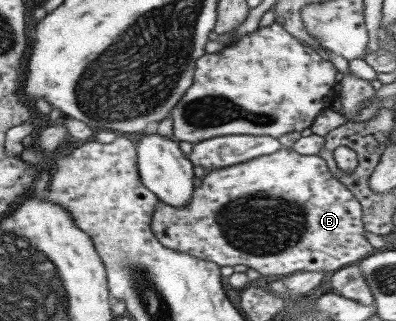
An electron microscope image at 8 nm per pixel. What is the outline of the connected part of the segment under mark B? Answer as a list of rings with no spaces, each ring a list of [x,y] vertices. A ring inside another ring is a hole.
[[[281,148],[272,154],[258,156],[258,158],[244,161],[243,163],[234,163],[226,168],[219,168],[205,172],[204,177],[200,180],[200,186],[193,188],[190,200],[180,208],[164,204],[158,201],[153,208],[150,221],[150,230],[156,237],[156,240],[164,247],[191,254],[194,258],[207,260],[217,264],[218,266],[236,266],[236,264],[244,264],[247,268],[256,270],[262,276],[278,276],[289,275],[293,272],[328,272],[328,270],[338,270],[340,267],[349,265],[351,262],[357,262],[368,254],[373,253],[372,245],[366,241],[361,221],[361,206],[359,202],[352,196],[352,193],[332,176],[332,173],[325,165],[325,160],[319,156],[298,154],[289,148]]]

